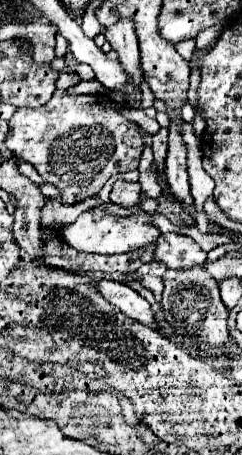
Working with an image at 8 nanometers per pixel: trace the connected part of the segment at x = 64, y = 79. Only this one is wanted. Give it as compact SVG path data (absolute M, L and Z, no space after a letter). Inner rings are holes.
M61 72L59 78L56 81L56 88L66 90L72 85L76 85L80 81L80 77L75 73Z

